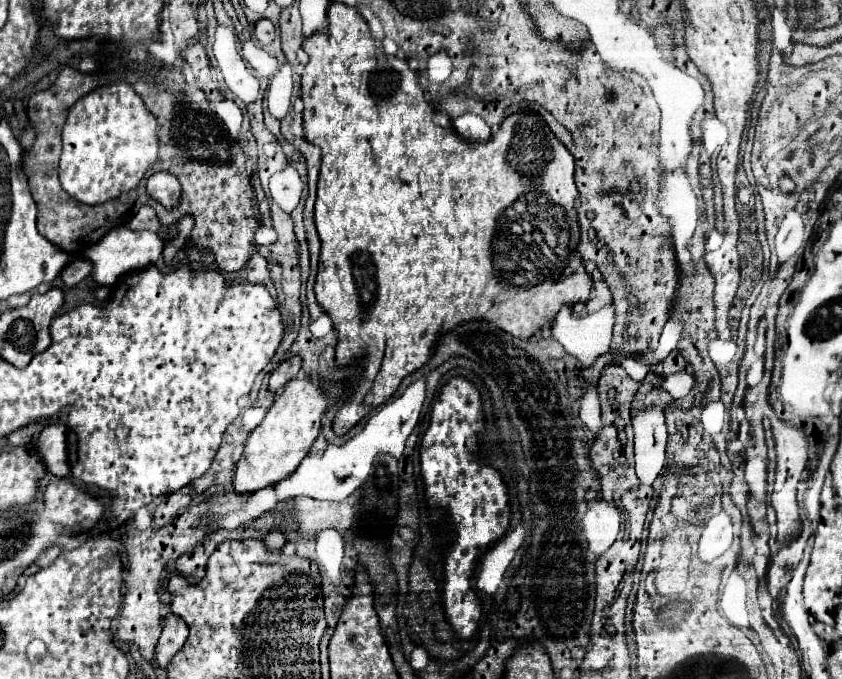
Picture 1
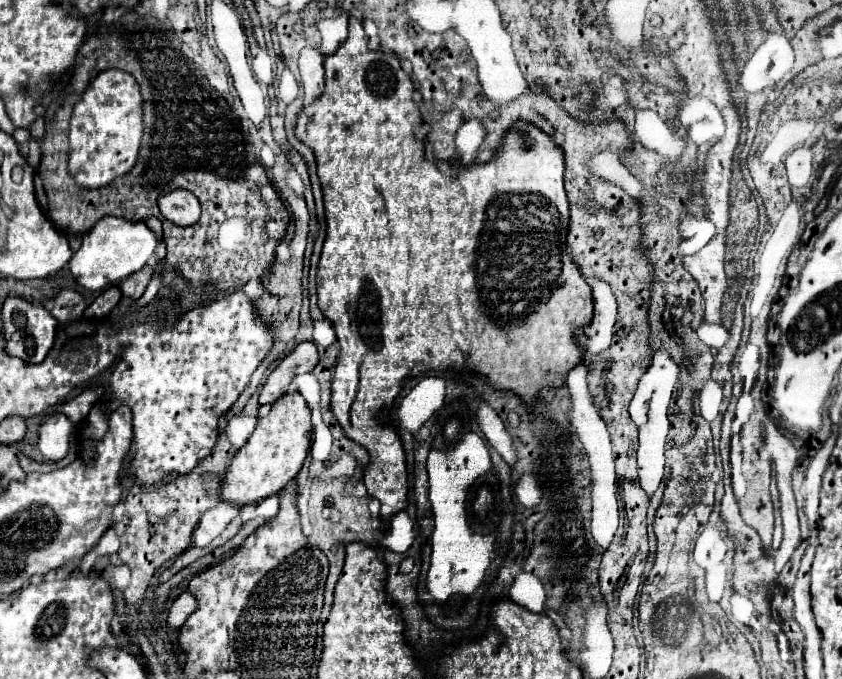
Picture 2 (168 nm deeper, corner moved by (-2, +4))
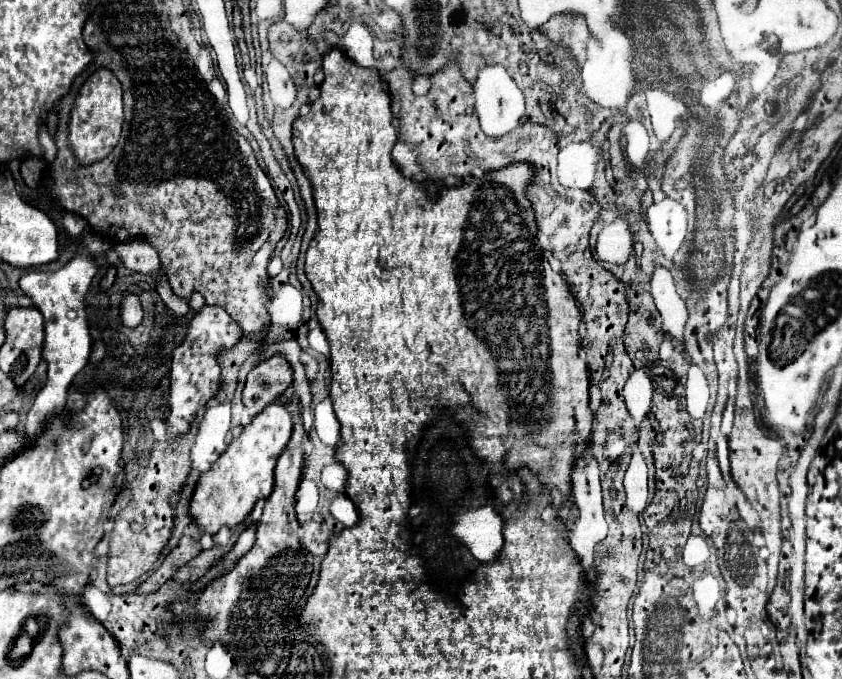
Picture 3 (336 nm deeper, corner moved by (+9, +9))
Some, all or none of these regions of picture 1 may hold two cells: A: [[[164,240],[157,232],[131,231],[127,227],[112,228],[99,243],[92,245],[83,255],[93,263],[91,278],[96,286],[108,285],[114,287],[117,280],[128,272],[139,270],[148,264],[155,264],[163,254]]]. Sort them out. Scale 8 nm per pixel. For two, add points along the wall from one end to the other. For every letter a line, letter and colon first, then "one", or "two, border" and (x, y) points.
A: one

